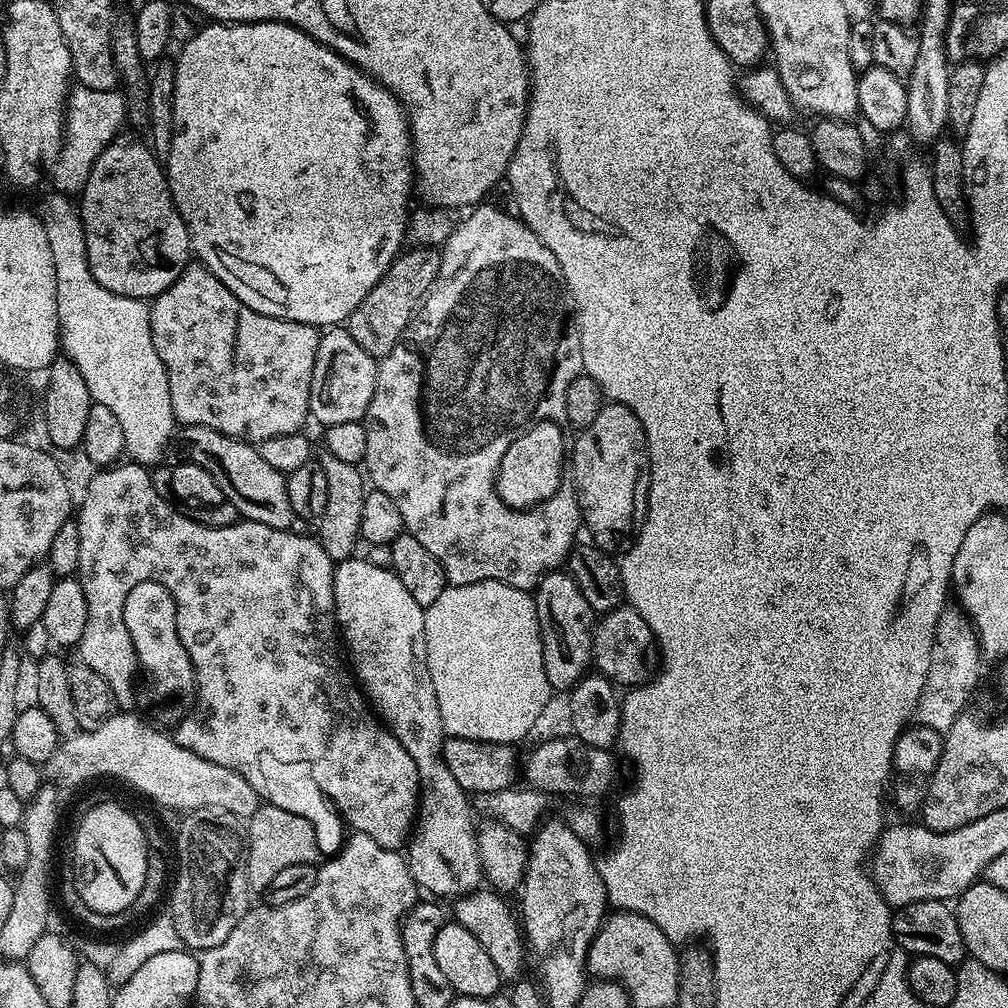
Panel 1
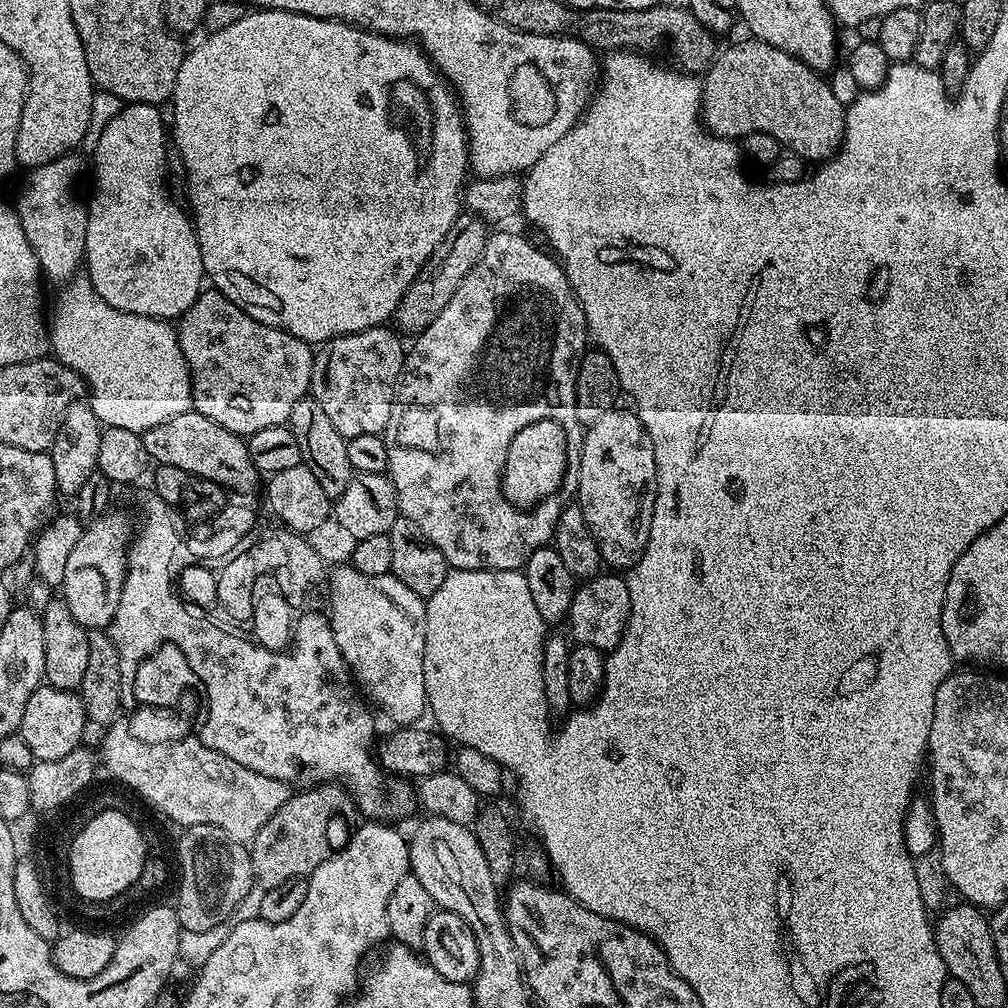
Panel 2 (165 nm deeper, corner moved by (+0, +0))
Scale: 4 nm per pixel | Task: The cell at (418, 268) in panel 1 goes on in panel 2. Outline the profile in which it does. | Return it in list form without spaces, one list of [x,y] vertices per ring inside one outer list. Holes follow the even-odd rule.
[[[462,214],[456,219],[454,226],[450,226],[450,234],[446,234],[434,254],[430,254],[430,258],[421,266],[414,282],[398,302],[394,324],[401,333],[409,332],[409,337],[412,338],[419,336],[426,330],[426,326],[430,326],[430,322],[434,322],[434,318],[438,318],[438,314],[442,314],[442,310],[446,310],[446,302],[454,298],[454,290],[462,286],[466,274],[470,274],[470,270],[482,258],[489,235],[489,225],[475,214]]]

